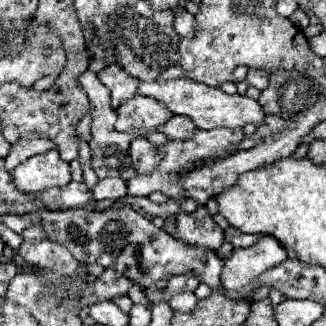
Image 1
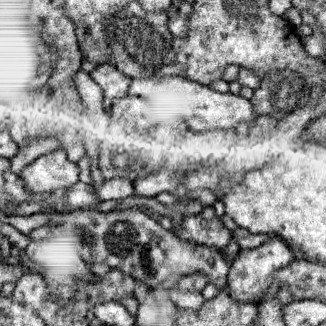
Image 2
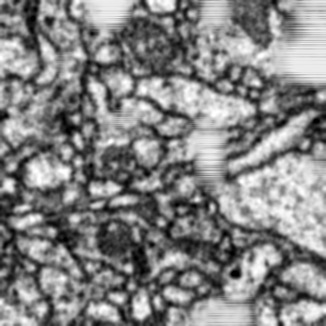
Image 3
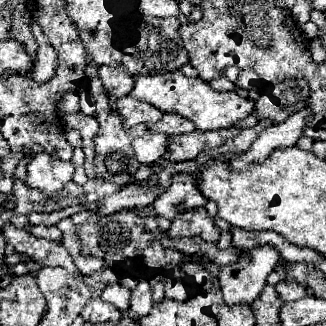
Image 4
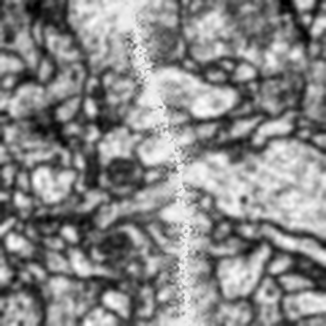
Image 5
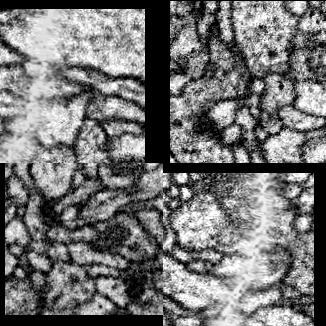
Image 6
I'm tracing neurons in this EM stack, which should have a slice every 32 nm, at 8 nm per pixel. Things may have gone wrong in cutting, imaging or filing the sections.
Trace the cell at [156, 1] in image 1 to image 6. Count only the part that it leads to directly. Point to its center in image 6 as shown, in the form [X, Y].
[313, 22]

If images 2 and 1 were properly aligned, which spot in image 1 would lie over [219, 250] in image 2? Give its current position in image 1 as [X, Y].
[212, 249]

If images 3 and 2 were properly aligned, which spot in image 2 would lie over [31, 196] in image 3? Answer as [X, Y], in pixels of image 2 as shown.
[38, 197]

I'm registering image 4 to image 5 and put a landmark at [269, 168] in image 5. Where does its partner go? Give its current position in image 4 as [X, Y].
[271, 176]

